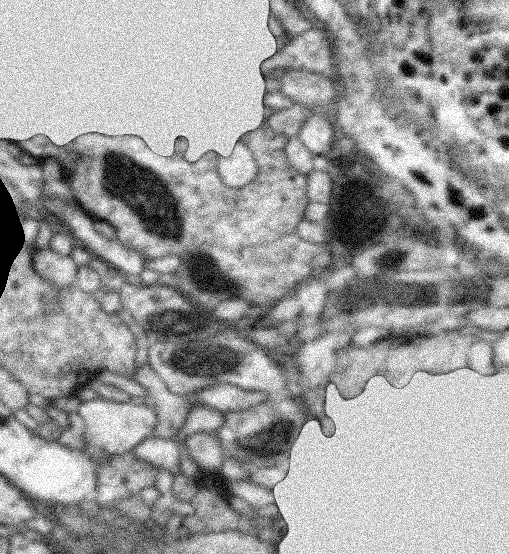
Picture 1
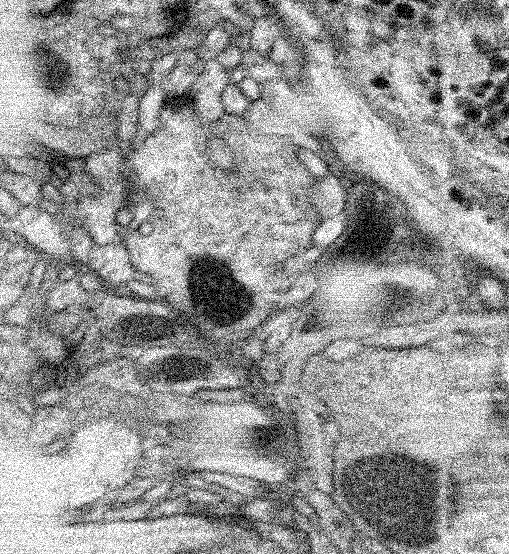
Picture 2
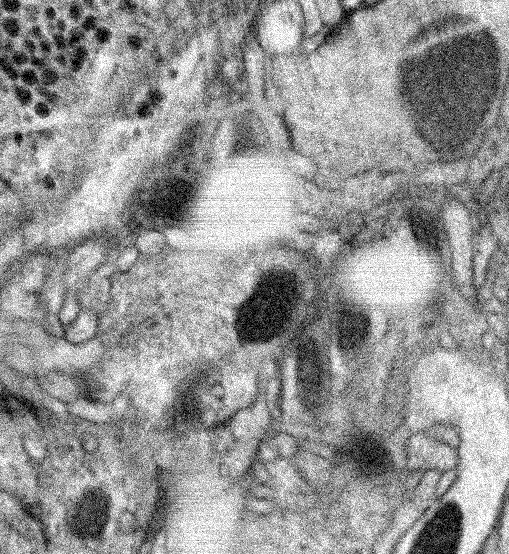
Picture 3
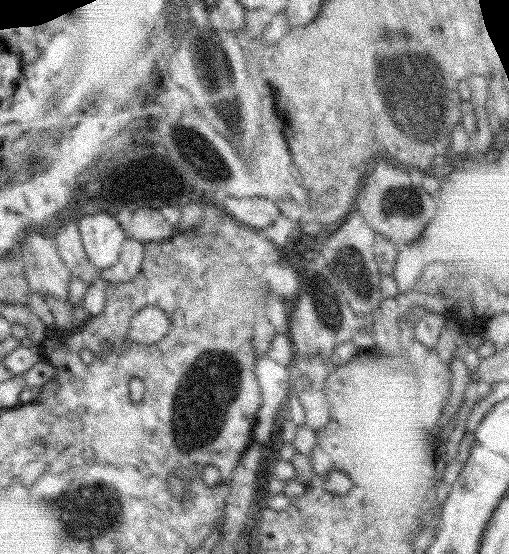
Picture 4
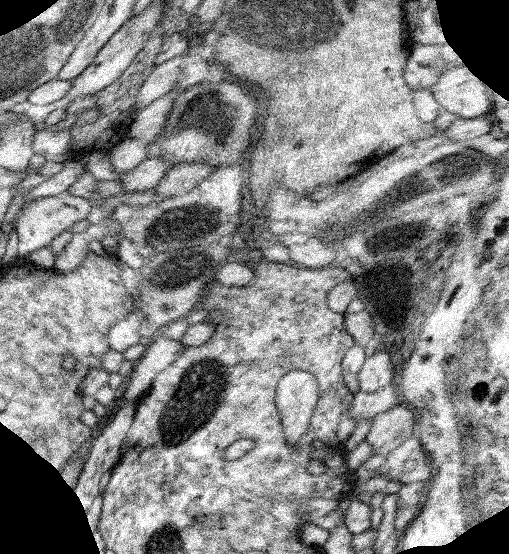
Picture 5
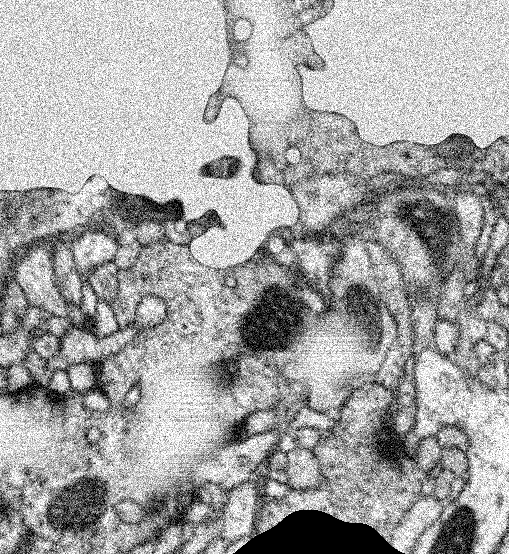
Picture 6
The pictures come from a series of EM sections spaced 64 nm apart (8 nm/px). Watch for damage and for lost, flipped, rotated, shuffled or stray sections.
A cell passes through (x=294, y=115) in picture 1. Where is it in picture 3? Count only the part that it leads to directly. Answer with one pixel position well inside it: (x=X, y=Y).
(x=95, y=294)

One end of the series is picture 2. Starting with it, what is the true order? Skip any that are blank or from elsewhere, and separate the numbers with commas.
2, 3, 6, 1, 5, 4

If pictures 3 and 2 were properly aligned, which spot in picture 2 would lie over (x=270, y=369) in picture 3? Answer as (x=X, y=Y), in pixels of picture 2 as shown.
(x=161, y=288)

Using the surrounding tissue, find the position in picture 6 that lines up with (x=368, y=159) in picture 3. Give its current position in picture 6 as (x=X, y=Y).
(x=351, y=153)

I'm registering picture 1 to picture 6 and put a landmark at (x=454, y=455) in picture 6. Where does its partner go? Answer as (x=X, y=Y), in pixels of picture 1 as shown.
(x=55, y=428)

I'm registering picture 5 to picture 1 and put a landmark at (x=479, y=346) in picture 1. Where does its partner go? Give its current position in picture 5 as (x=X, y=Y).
(x=430, y=115)

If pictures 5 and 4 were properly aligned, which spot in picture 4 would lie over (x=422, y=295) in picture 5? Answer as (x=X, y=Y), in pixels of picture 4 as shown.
(x=127, y=159)

